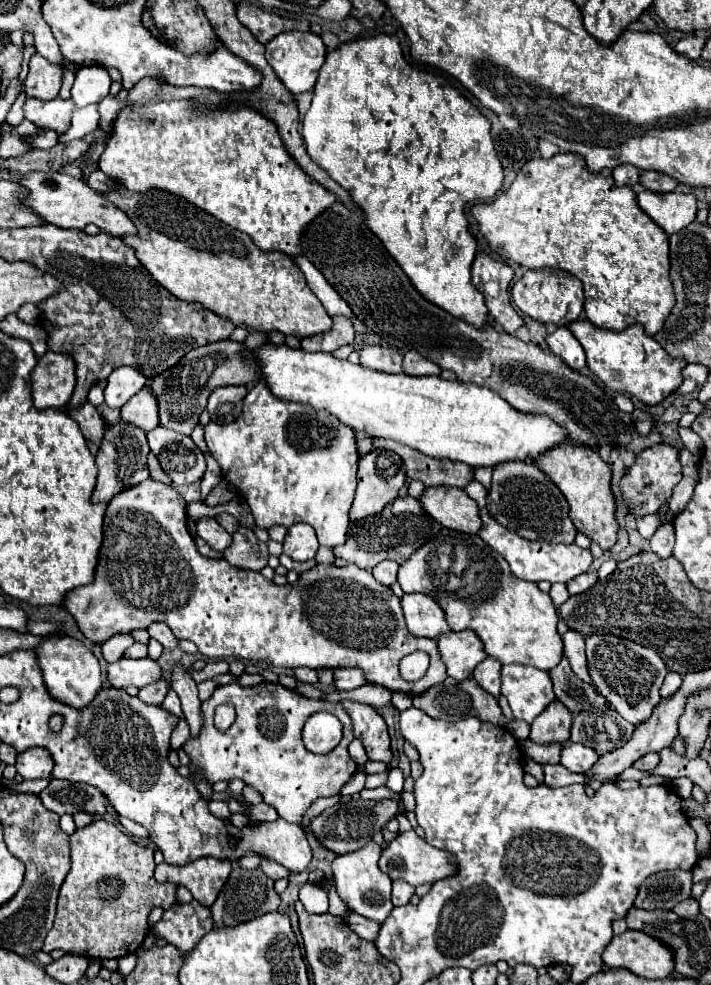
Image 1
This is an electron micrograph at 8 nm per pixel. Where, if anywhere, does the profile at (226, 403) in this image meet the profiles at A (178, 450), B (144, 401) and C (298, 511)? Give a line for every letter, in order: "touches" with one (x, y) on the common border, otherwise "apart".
A: apart
B: apart
C: touches (238, 414)

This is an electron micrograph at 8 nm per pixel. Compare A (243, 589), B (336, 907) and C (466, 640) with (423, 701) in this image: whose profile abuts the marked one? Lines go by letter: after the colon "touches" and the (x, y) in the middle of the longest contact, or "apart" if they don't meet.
A: touches (429, 688)
B: apart
C: touches (458, 680)

